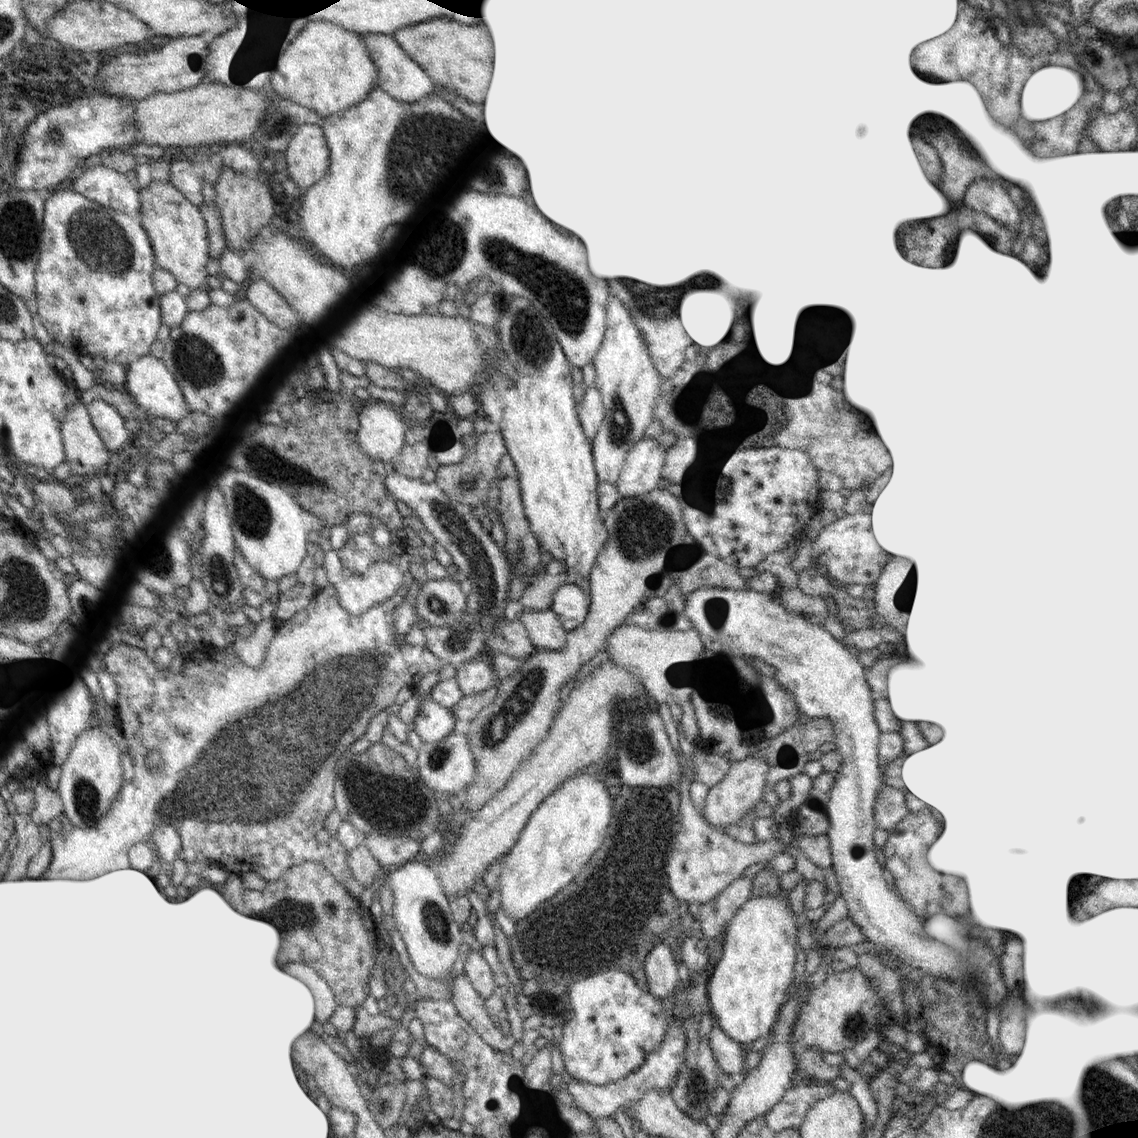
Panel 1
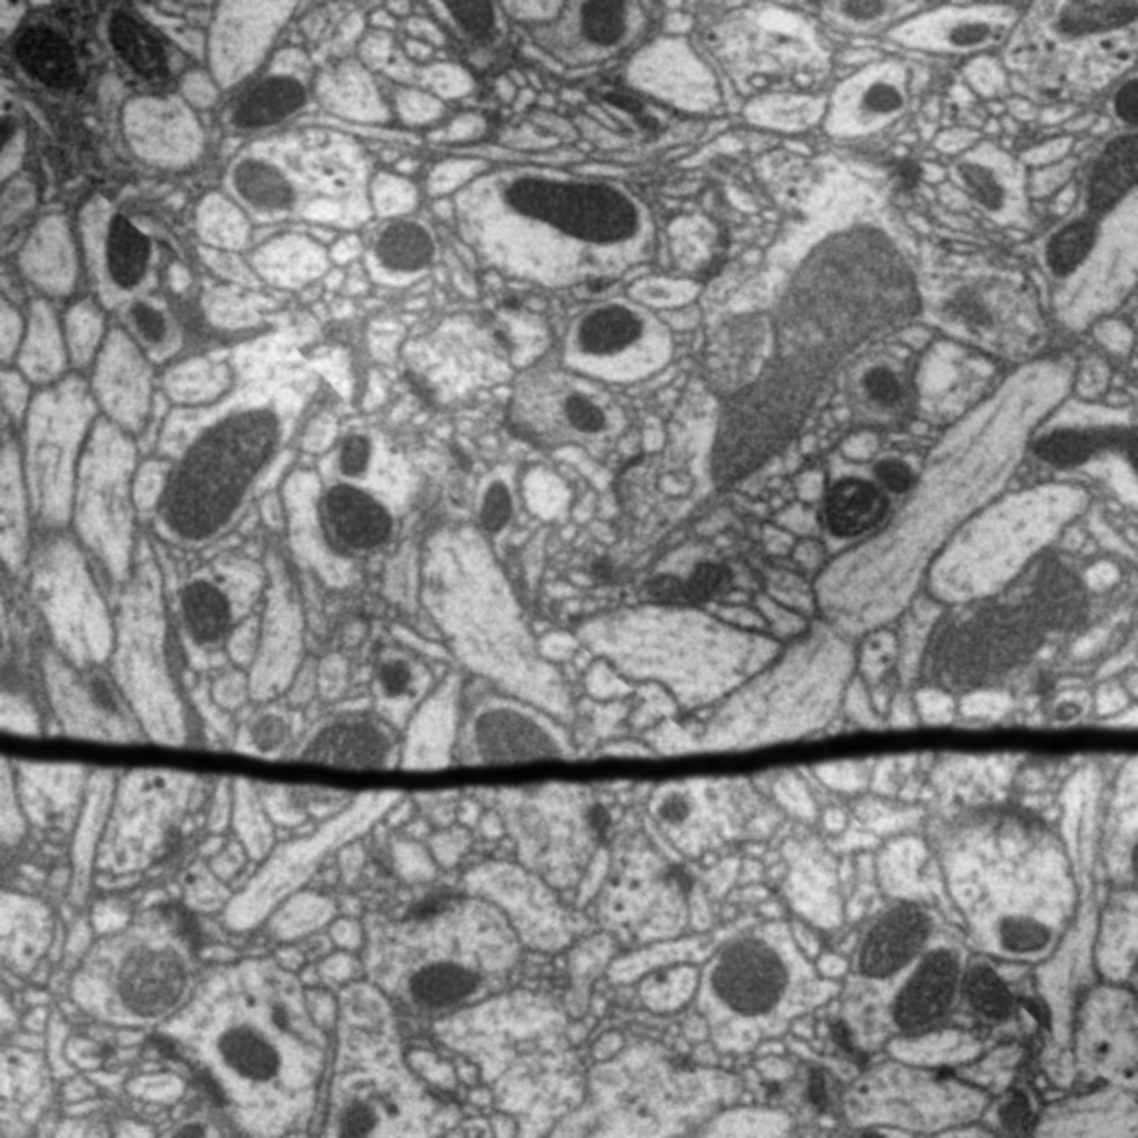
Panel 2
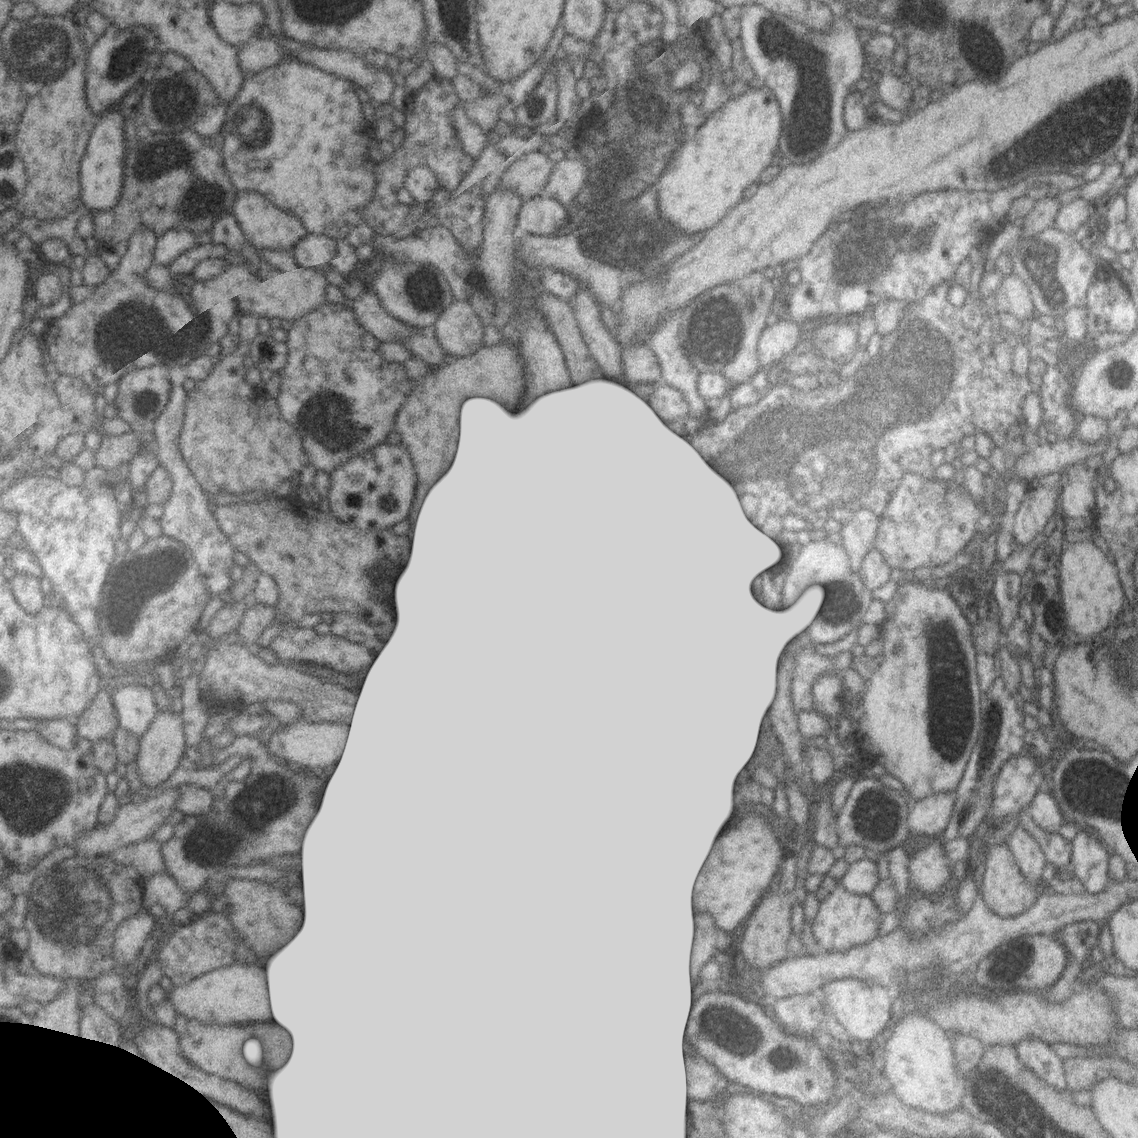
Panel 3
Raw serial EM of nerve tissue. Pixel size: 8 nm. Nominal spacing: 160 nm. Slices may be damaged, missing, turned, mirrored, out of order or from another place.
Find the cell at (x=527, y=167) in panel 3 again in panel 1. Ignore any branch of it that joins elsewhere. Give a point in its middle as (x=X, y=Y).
(x=741, y=789)

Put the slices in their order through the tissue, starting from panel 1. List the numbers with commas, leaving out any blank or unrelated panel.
1, 2, 3

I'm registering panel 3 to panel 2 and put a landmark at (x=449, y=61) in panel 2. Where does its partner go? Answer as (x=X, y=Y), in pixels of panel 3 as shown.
(x=1060, y=816)

